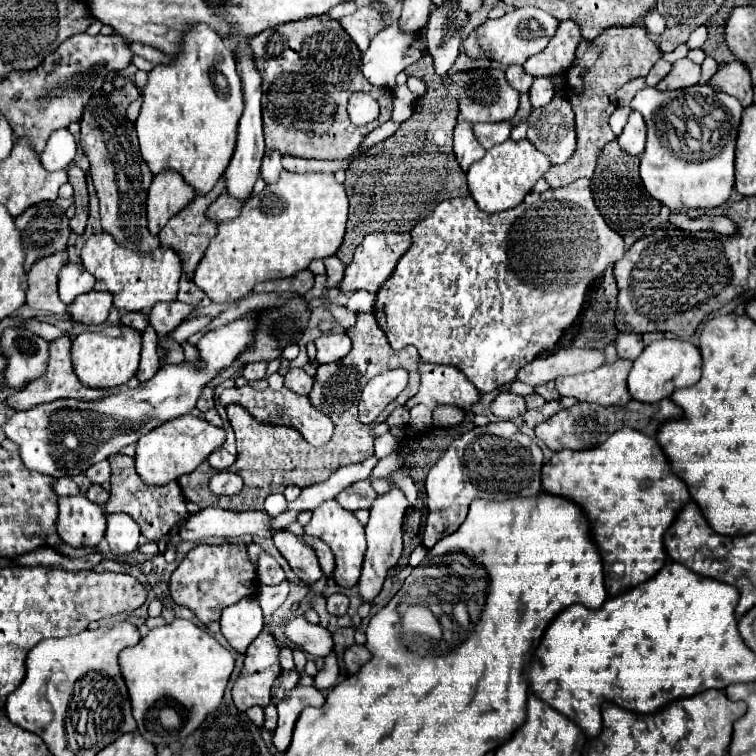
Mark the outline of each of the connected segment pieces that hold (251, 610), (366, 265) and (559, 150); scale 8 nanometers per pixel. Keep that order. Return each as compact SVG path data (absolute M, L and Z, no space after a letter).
M256 596L242 598L240 602L222 610L220 630L236 652L246 652L250 642L262 632L262 608Z
M384 232L366 234L362 244L354 252L354 260L346 266L346 274L344 274L344 280L340 282L340 290L344 290L346 294L352 294L354 290L362 290L362 288L370 290L370 292L380 290L380 286L394 272L396 262L400 260L400 256L410 246L412 246L412 236L408 232L402 232L402 234L384 234Z
M556 94L548 106L532 110L528 140L532 140L552 164L564 164L574 154L574 114L564 94Z

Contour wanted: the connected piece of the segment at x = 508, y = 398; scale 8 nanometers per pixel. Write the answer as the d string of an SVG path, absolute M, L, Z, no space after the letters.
M502 390L496 396L496 400L490 404L490 408L502 420L512 420L512 418L518 418L518 416L522 416L526 412L526 400L522 396L518 396L518 394Z

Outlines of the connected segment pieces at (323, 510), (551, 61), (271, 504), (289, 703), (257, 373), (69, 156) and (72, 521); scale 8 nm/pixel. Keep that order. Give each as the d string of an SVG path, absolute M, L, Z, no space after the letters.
M326 500L324 504L320 504L318 508L312 510L312 520L304 526L304 532L310 536L320 538L322 542L326 542L336 558L336 570L334 570L334 578L340 586L354 586L360 578L360 568L362 568L362 558L366 552L366 538L364 538L364 526L356 520L356 516L342 508L336 500Z
M570 20L560 22L550 44L542 52L530 56L524 62L524 70L532 76L552 76L564 72L572 64L580 40L582 36L576 22Z
M270 494L270 496L266 498L266 502L264 502L264 508L266 508L266 512L268 512L270 516L278 516L278 514L286 512L288 500L284 498L284 494Z
M298 684L294 690L290 690L278 704L278 728L274 732L274 746L284 752L290 746L292 730L300 712L306 706L322 706L322 704L324 696L320 690L316 690L316 686Z
M250 362L250 364L246 364L244 378L246 380L260 380L260 378L264 378L266 366L268 366L268 362Z
M58 128L50 134L44 152L40 154L42 164L54 172L54 170L64 170L76 156L76 138L68 128Z
M78 494L60 498L60 518L56 526L60 538L74 548L98 546L106 532L106 518L98 504Z

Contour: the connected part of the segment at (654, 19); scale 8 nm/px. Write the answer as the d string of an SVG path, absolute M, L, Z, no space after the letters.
M652 10L652 12L646 14L644 24L646 24L646 30L648 30L650 34L654 34L654 36L660 36L660 34L664 32L664 18L662 18L656 10Z

